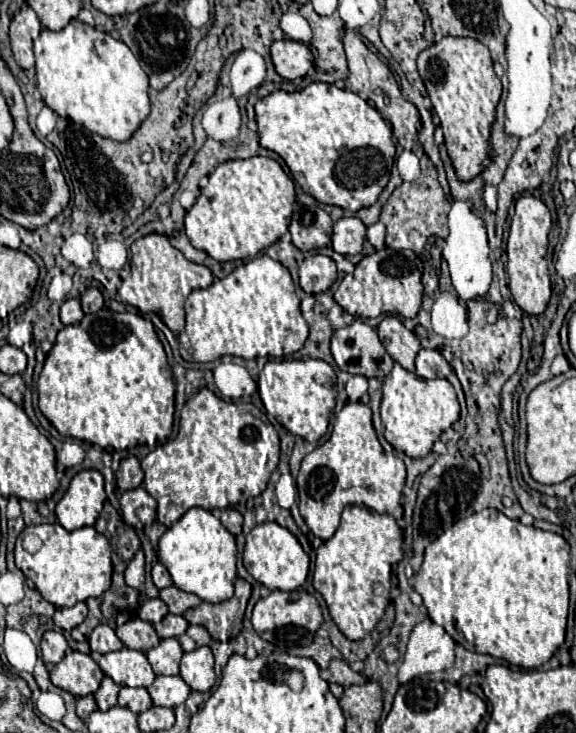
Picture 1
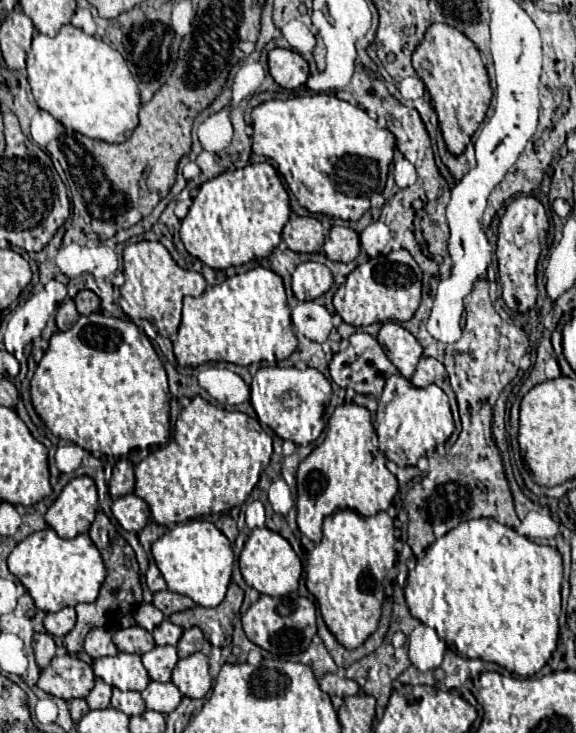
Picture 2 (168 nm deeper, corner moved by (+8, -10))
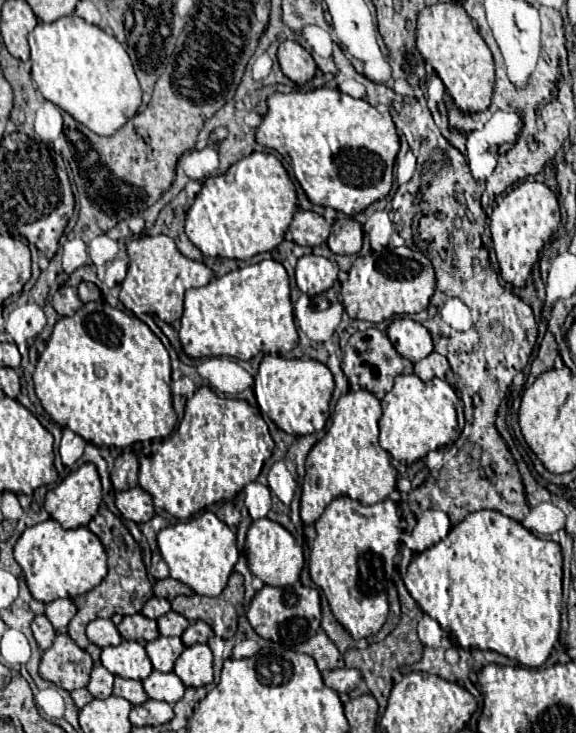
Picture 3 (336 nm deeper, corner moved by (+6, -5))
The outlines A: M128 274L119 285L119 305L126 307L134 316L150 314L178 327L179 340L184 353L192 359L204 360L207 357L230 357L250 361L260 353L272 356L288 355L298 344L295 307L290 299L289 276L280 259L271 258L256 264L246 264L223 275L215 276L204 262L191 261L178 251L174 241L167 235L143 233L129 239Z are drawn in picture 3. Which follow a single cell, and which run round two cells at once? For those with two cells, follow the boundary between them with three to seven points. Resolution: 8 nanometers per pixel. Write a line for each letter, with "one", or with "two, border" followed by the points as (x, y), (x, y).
A: two, border (215, 276), (202, 286), (191, 287), (185, 291), (183, 309), (177, 325)

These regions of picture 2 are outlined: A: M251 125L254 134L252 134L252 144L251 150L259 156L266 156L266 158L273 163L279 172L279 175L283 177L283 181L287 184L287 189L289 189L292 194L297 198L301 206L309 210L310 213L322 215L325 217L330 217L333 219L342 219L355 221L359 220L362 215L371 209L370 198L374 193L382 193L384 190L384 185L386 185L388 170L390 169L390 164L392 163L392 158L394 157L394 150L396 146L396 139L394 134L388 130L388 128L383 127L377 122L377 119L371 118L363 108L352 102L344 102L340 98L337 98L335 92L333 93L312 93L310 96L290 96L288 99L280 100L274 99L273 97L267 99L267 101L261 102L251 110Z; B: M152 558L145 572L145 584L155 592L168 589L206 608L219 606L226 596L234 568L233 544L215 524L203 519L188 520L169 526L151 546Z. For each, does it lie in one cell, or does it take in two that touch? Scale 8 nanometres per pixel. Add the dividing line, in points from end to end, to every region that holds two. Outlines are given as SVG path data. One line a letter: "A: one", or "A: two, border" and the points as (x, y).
A: one
B: two, border (151, 560), (157, 566), (167, 588)

